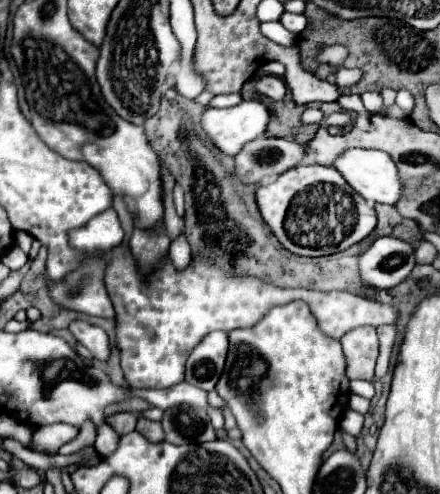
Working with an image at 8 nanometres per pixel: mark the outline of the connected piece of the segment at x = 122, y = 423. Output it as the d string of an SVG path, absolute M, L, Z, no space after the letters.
M118 413L112 416L106 416L103 420L119 435L134 431L137 421L131 413Z

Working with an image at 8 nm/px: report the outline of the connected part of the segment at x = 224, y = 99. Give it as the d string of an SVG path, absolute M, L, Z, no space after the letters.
M224 94L224 96L214 96L210 100L212 108L228 108L228 106L236 106L242 102L240 94Z

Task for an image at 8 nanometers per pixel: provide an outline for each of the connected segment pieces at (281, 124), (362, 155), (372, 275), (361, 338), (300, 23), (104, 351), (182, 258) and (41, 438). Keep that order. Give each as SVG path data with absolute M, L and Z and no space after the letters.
M290 94L284 100L270 106L272 122L268 124L266 134L274 138L293 138L302 145L306 145L319 129L318 124L306 125L300 120L306 106L296 106Z
M348 148L344 150L332 166L344 176L344 180L370 204L382 202L382 204L396 204L400 198L400 182L398 182L398 170L392 158L382 150L366 150L366 148Z
M378 238L360 254L360 280L368 288L394 288L414 268L414 250L398 238Z
M360 326L350 330L340 338L348 368L346 376L350 380L372 380L374 364L378 356L378 338L372 326Z
M284 12L282 18L280 18L280 24L294 32L294 34L300 34L304 28L306 28L306 18L302 14L290 14L290 12Z
M72 322L70 332L74 334L74 338L80 344L84 344L92 352L94 360L108 362L108 358L110 358L110 340L108 340L108 334L102 328L92 326L88 322Z
M182 234L180 238L176 238L176 240L170 244L170 260L172 260L174 268L180 270L180 272L188 268L192 256L190 256L190 246L188 246L184 234Z
M65 423L40 426L40 430L34 430L30 450L40 452L40 454L46 454L46 452L56 454L60 446L74 440L78 433L79 430L76 427Z

